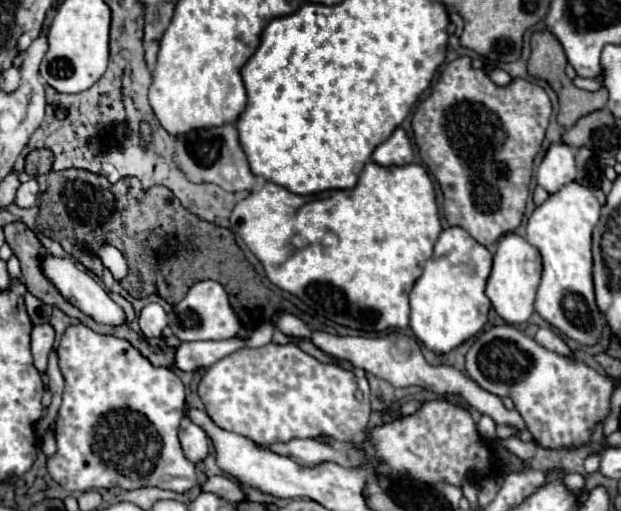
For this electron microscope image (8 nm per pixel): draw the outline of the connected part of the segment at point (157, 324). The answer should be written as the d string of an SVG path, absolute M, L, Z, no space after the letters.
M149 303L143 307L143 311L139 313L139 327L141 333L149 339L149 337L161 337L161 331L167 325L167 315L161 309L161 305L157 303Z

